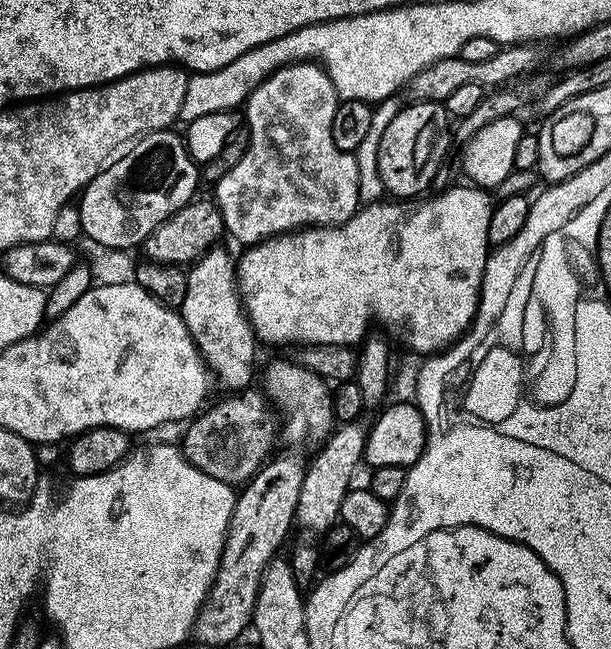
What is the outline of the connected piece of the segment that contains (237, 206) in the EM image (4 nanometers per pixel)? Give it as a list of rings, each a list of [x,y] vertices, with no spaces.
[[[315,62],[287,64],[267,76],[248,95],[242,108],[248,129],[248,149],[242,154],[242,162],[214,186],[214,203],[219,206],[224,219],[224,231],[240,246],[261,244],[271,236],[282,236],[302,228],[330,228],[334,224],[344,224],[361,207],[357,157],[338,150],[334,138],[330,138],[330,122],[334,122],[337,103],[334,82],[330,82],[326,70]]]

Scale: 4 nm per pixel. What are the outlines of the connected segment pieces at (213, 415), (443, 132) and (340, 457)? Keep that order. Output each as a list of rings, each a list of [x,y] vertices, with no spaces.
[[[249,386],[227,398],[229,400],[221,404],[205,407],[187,421],[185,428],[188,429],[178,440],[178,447],[195,468],[210,474],[210,478],[218,478],[223,484],[243,486],[269,459],[272,443],[278,440],[278,416],[269,397],[259,387]]]
[[[418,101],[409,103],[409,108],[404,108],[384,128],[380,141],[376,144],[376,172],[380,175],[380,184],[389,192],[392,198],[416,198],[427,193],[432,179],[440,172],[444,164],[444,155],[448,152],[448,143],[454,140],[454,132],[448,123],[450,117],[447,107],[443,103],[434,101]]]
[[[360,422],[340,424],[319,445],[313,460],[307,461],[302,478],[302,490],[298,493],[295,523],[300,524],[308,532],[323,534],[331,524],[337,523],[342,506],[342,498],[346,498],[348,489],[353,483],[352,475],[356,467],[361,467],[364,458],[364,443],[368,437],[365,425]]]

